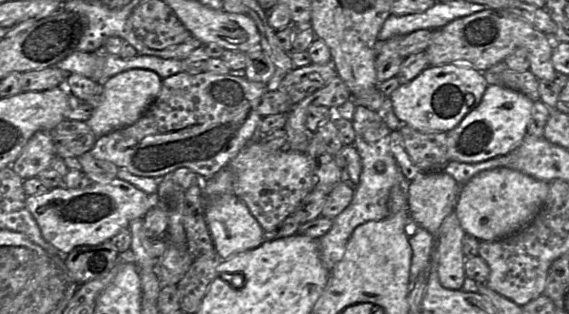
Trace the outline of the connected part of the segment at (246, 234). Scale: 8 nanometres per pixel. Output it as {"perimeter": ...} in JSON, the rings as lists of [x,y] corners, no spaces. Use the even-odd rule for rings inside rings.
{"perimeter":[[[233,193],[204,196],[204,218],[214,248],[224,260],[254,249],[263,243],[264,230],[250,214],[246,204]]]}

